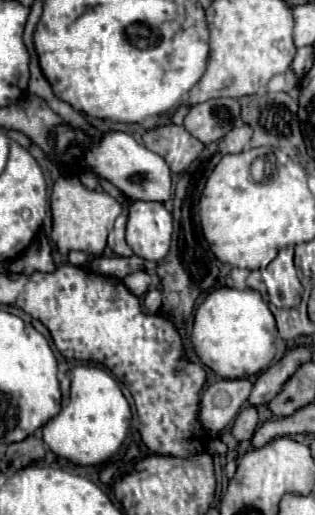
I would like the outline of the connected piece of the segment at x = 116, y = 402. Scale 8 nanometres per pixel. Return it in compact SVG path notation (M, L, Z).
M79 365L67 371L61 393L61 413L43 427L47 447L77 465L97 465L117 453L131 423L131 409L113 375L101 367Z

